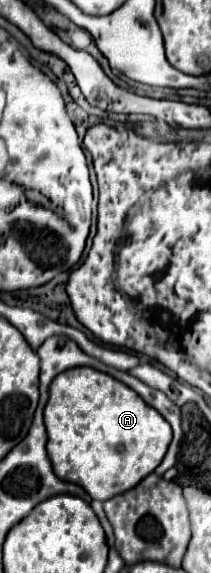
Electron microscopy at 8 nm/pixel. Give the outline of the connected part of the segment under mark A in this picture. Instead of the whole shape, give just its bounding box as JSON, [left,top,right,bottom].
[44,367,172,501]

